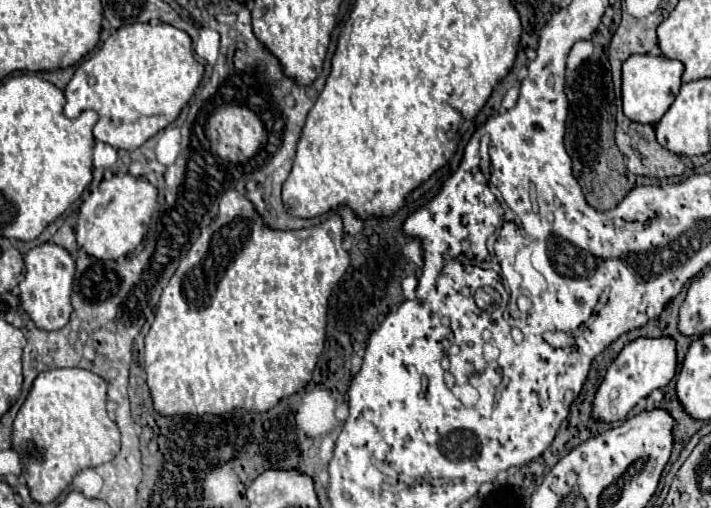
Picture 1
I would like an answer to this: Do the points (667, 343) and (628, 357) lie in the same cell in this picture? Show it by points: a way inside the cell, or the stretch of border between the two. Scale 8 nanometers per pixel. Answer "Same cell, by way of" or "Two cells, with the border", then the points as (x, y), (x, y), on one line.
Same cell, by way of (628, 353)

